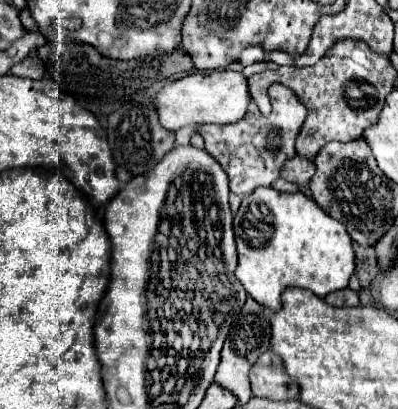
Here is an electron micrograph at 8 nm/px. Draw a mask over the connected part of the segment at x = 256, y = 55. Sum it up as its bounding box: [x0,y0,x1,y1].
[237,47,265,65]

